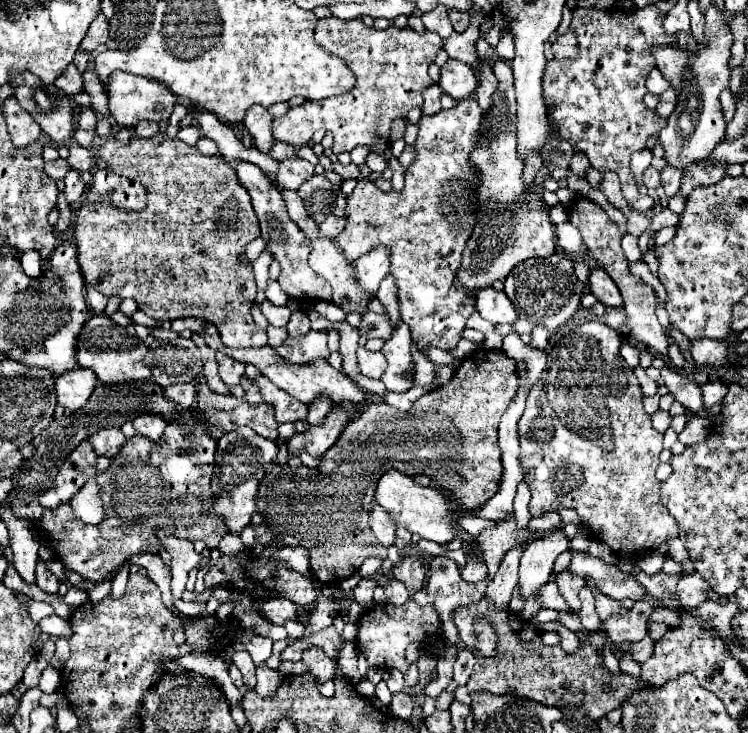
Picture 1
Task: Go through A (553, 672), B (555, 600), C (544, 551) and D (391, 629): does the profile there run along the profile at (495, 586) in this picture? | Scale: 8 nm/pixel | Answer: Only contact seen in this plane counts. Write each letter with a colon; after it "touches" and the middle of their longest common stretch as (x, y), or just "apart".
A: touches (494, 603)
B: apart
C: touches (519, 564)
D: apart

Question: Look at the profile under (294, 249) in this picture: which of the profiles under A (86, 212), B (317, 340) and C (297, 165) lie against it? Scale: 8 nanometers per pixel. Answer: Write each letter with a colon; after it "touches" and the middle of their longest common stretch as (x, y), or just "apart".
A: touches (249, 197)
B: apart
C: touches (275, 183)

